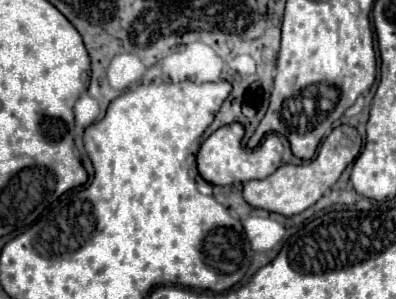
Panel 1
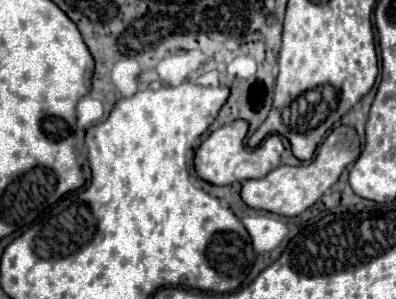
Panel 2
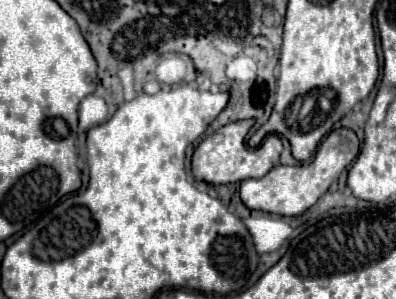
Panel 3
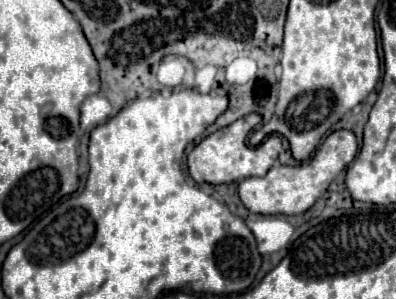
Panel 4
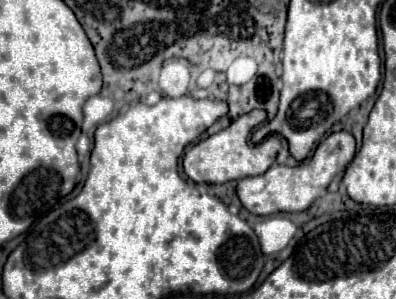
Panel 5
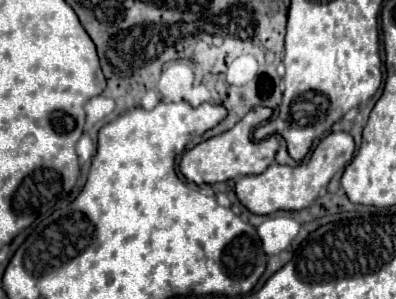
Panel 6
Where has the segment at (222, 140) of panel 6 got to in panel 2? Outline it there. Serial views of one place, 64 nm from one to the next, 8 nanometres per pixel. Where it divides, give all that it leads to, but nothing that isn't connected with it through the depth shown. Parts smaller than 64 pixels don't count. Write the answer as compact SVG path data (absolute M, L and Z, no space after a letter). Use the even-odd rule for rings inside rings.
M236 120L232 124L226 124L222 128L218 128L216 132L212 132L196 150L194 156L194 170L196 174L210 182L210 184L234 184L234 182L242 182L242 180L250 180L250 178L264 178L272 168L280 166L280 154L284 150L280 138L276 134L268 136L260 146L256 148L248 148L244 144L248 132L248 122L246 120Z

